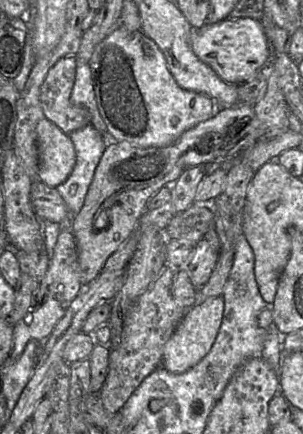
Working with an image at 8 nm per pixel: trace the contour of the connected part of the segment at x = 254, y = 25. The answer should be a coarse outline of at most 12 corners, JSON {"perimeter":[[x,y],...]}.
{"perimeter":[[227,18],[194,29],[191,47],[241,84],[270,56],[262,22]]}

